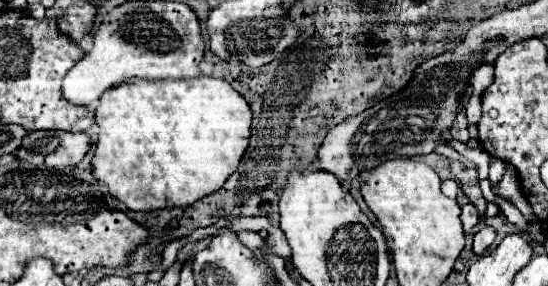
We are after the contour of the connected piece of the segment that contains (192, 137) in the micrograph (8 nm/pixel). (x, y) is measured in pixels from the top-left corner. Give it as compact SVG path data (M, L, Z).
M204 75L180 81L134 79L132 83L108 89L100 97L96 123L100 135L92 167L98 183L106 185L130 211L156 211L164 207L192 205L224 185L224 181L236 171L248 147L252 111L246 99L224 79Z

